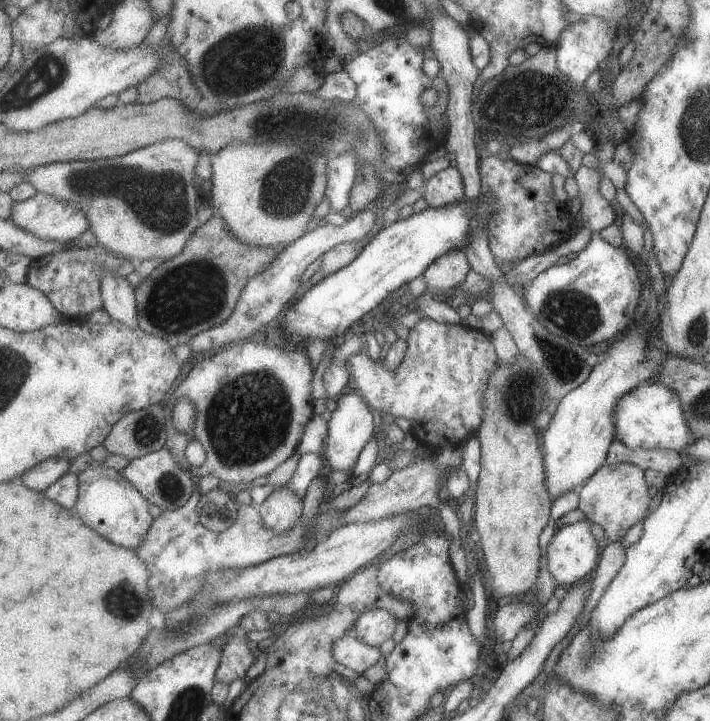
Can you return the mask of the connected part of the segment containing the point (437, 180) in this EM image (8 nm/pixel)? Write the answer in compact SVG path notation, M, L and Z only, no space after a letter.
M456 167L437 172L427 182L425 200L432 208L446 208L467 200L467 186L462 170Z

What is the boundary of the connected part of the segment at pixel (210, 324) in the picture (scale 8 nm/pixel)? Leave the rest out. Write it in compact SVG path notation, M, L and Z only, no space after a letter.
M215 215L202 225L190 238L186 249L182 254L161 263L143 282L136 288L138 297L138 310L140 310L140 324L142 328L149 332L164 338L177 347L182 344L192 344L194 338L198 337L204 331L210 330L224 322L228 322L234 316L238 302L242 298L243 290L248 286L248 282L270 268L280 256L280 252L286 246L274 246L274 248L260 248L252 244L244 244L238 240L230 228L228 222L220 215Z

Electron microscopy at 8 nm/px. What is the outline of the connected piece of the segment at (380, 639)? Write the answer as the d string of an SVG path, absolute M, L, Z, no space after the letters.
M371 610L362 614L356 622L357 637L369 645L382 646L386 640L394 638L398 632L400 618L394 616L390 610Z

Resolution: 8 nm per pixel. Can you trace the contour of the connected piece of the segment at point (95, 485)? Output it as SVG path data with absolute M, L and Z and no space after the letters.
M102 462L92 464L79 475L81 488L76 510L88 523L88 526L92 526L94 530L98 530L108 540L112 540L120 546L138 550L144 544L144 540L154 524L152 502L140 492L132 480L128 480L122 474L121 470L108 468Z

